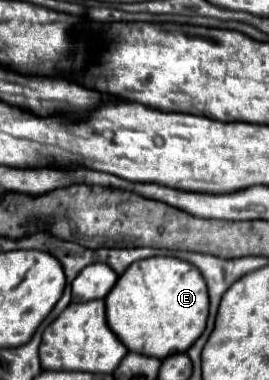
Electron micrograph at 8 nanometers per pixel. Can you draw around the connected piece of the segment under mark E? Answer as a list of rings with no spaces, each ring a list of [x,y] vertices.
[[[156,256],[130,264],[104,302],[106,322],[118,340],[130,352],[158,360],[186,352],[206,328],[208,288],[196,266],[179,258]]]

